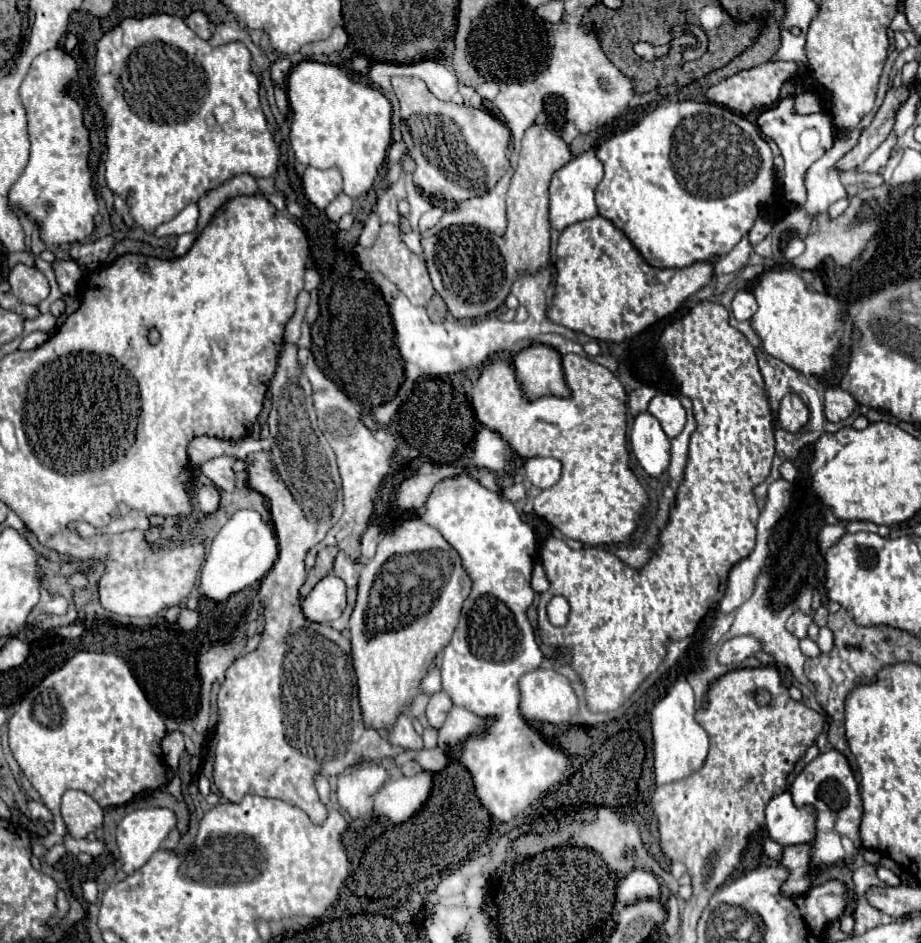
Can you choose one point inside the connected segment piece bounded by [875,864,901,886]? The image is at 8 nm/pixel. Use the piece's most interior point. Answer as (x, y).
(885, 874)

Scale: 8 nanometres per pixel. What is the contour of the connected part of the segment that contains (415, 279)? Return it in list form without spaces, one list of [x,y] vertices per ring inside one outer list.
[[[383,224],[381,226],[381,234],[377,238],[377,244],[373,248],[361,248],[359,244],[354,245],[353,254],[359,266],[365,270],[365,272],[373,272],[373,270],[379,270],[383,272],[399,290],[403,290],[403,294],[413,302],[413,304],[419,304],[419,306],[425,306],[431,296],[435,294],[433,290],[433,284],[431,284],[431,278],[429,278],[429,272],[425,268],[425,260],[413,252],[409,252],[409,248],[403,244],[401,240],[401,234],[399,234],[399,228],[393,226],[393,224]]]

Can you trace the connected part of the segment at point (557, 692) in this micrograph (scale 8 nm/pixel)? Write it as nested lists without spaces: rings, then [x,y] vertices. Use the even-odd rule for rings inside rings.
[[[537,668],[537,670],[523,674],[519,680],[519,692],[521,692],[519,710],[527,722],[541,720],[541,722],[551,722],[551,724],[565,724],[577,714],[575,692],[573,692],[569,680],[555,670]]]

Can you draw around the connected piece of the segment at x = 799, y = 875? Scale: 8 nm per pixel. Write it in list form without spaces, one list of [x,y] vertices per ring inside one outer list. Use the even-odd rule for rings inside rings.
[[[797,844],[797,846],[785,846],[783,854],[779,858],[779,864],[787,868],[789,876],[781,884],[781,892],[785,896],[797,896],[805,894],[805,890],[811,884],[811,872],[809,872],[809,846]]]

